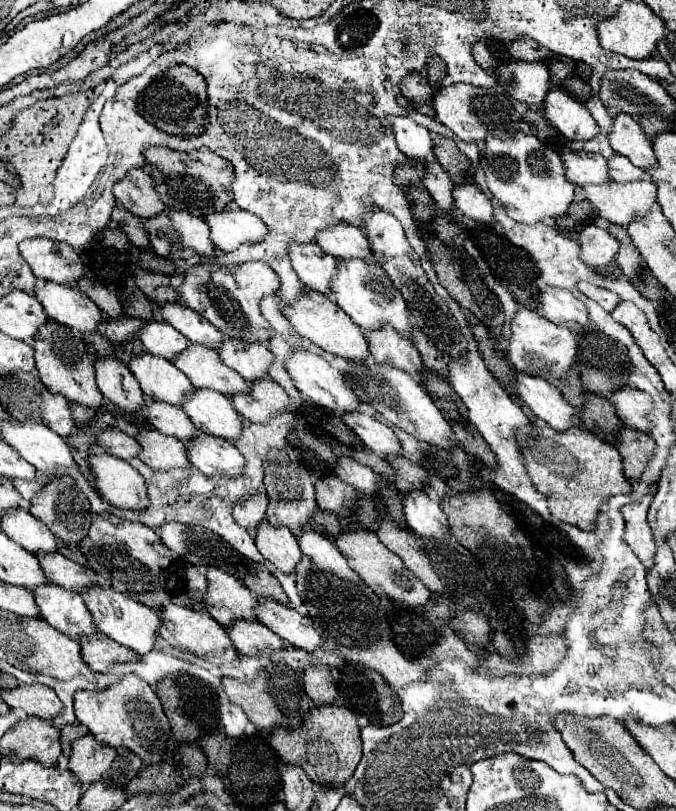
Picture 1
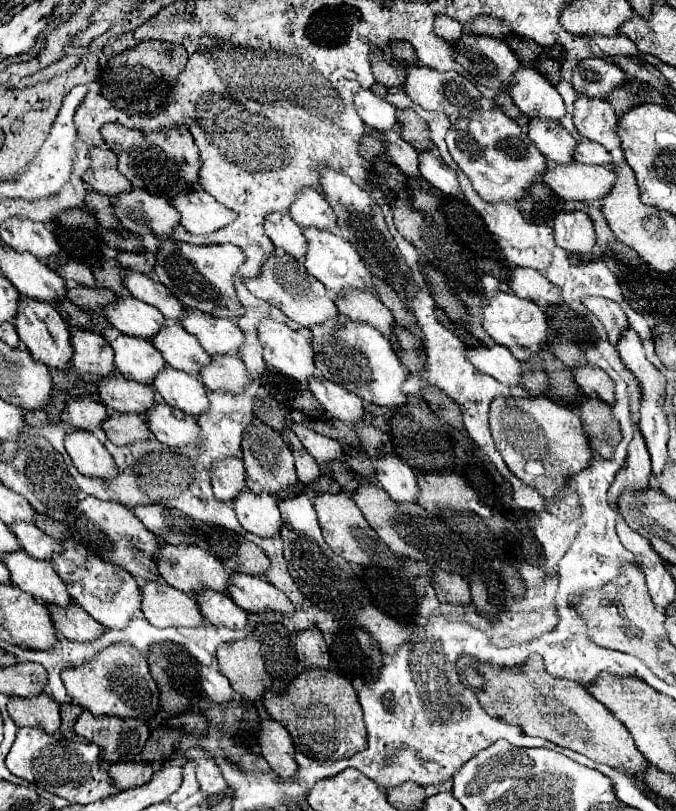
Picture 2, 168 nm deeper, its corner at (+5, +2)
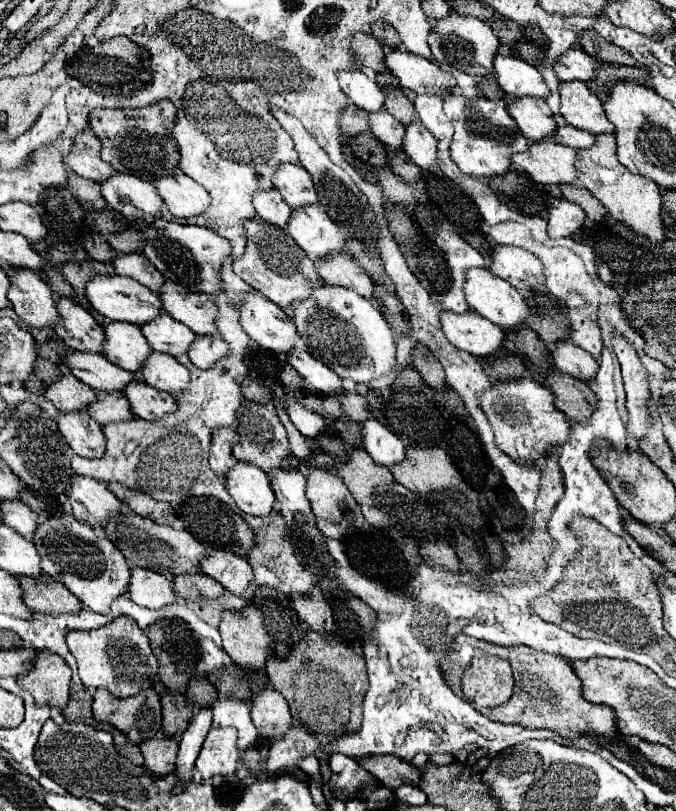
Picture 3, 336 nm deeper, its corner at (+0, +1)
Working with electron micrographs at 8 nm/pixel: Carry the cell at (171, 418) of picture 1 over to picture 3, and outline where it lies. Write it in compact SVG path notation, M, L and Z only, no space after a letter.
M67 351L61 357L61 363L93 391L119 391L135 379L135 373L129 373L113 363L109 363L101 353L87 351Z

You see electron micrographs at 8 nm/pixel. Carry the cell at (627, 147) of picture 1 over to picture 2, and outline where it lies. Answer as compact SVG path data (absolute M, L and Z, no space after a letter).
M578 96L574 102L574 124L578 132L584 138L602 144L608 152L616 148L618 120L620 118L616 116L612 104L606 100Z

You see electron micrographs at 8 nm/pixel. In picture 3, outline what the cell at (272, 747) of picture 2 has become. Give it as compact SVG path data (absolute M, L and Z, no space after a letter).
M263 689L253 697L251 705L251 721L257 727L259 735L267 741L275 741L289 729L291 713L285 697L275 689Z

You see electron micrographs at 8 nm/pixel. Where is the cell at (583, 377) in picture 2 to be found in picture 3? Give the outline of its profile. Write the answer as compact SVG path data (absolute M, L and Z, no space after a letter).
M571 341L555 343L551 349L551 359L557 369L583 381L587 381L591 375L597 373L597 361Z

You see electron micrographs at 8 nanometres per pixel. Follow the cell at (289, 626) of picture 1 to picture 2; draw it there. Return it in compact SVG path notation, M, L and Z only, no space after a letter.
M232 574L230 596L246 612L278 612L282 616L294 616L294 604L286 598L286 594L256 576Z

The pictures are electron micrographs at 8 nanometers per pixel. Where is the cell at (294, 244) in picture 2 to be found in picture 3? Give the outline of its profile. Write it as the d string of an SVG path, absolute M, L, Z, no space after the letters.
M269 189L269 191L257 191L253 195L253 207L257 211L257 215L277 227L285 227L289 223L289 213L291 207L283 201L281 193L277 193L277 189Z

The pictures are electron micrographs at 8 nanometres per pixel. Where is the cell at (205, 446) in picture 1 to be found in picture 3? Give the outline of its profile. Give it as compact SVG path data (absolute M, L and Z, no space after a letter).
M133 379L123 389L123 395L127 397L133 413L141 419L159 419L159 417L173 413L177 409L173 395L153 389L151 385L147 385L141 379Z

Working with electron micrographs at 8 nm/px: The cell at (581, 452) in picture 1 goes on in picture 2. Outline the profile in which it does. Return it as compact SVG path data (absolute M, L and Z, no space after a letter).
M544 396L496 398L490 408L490 430L510 472L546 500L556 500L570 476L586 470L594 456L580 416Z

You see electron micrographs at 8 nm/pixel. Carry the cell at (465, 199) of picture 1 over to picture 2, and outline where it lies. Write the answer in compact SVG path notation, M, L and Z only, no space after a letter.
M420 152L420 172L434 188L448 196L462 198L462 188L458 184L456 172L444 164L438 152Z

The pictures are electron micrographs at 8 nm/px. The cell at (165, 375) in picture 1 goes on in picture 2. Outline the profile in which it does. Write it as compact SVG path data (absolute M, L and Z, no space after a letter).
M120 334L110 342L114 348L114 364L122 376L140 384L152 384L156 376L166 368L160 352L150 340L136 340Z

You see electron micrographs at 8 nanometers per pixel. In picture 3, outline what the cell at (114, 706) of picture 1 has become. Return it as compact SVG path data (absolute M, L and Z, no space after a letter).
M119 615L103 627L91 631L69 631L67 647L77 659L79 677L87 689L105 687L115 697L127 697L153 687L157 679L157 659L151 653L149 639L129 615Z

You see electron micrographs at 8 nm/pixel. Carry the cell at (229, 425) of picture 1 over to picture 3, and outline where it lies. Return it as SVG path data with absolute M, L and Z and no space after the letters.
M159 351L149 353L141 367L141 377L149 385L169 393L177 393L189 387L189 371L175 357Z

